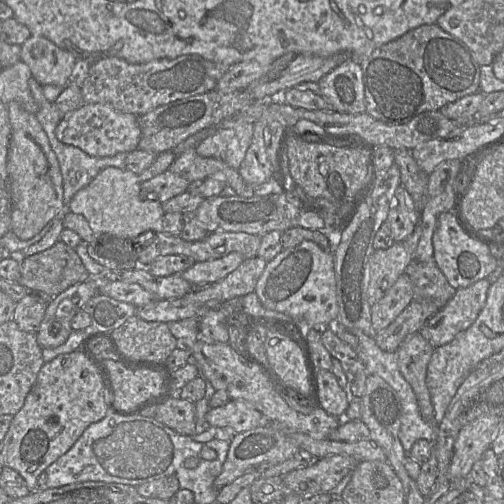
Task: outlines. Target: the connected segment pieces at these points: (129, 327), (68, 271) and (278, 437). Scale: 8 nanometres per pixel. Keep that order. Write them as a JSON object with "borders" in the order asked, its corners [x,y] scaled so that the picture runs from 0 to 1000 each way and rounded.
{"borders":[[[[270,623],[220,665],[232,692],[262,714],[321,720],[357,687],[333,641],[288,637]]],[[[121,476],[97,494],[46,514],[40,540],[40,565],[97,589],[117,585],[179,548],[149,494]]],[[[510,847],[488,857],[470,859],[452,893],[438,938],[425,952],[425,966],[437,972],[472,946],[502,935],[522,935],[587,905],[593,891],[571,869],[538,847]]]]}

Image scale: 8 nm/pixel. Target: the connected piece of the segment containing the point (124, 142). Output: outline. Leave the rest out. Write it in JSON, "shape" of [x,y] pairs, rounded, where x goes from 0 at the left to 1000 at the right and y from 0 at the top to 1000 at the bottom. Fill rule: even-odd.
{"shape":[[[165,206],[129,228],[111,252],[111,272],[127,286],[151,290],[188,312],[214,312],[274,294],[280,258],[274,230],[244,224],[216,206]]]}

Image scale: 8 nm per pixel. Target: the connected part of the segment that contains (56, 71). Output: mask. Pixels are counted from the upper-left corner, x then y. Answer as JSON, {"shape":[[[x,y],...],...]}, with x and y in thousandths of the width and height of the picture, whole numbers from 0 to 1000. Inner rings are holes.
{"shape":[[[62,69],[42,89],[42,119],[56,129],[83,171],[131,171],[153,119],[151,111],[115,93],[89,73]]]}

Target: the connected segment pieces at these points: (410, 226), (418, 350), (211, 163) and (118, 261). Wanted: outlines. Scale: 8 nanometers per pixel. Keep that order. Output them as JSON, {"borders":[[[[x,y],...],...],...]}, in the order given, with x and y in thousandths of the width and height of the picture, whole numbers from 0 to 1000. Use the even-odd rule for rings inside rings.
{"borders":[[[[798,367],[786,375],[776,397],[766,442],[784,480],[806,474],[831,442],[831,421],[819,393]]],[[[823,659],[810,665],[784,698],[792,734],[825,784],[835,825],[865,847],[845,764],[847,728],[861,692],[831,659]]],[[[389,294],[357,302],[335,337],[377,361],[415,349],[446,357],[450,367],[464,373],[474,389],[502,389],[506,385],[504,371],[484,359],[472,335],[431,313],[399,312],[391,306]]],[[[298,458],[292,472],[284,462],[272,470],[238,470],[216,462],[192,464],[192,472],[175,484],[175,504],[196,524],[204,526],[220,540],[250,540],[246,536],[242,518],[272,518],[278,500],[288,494],[306,476],[308,462]]]]}

